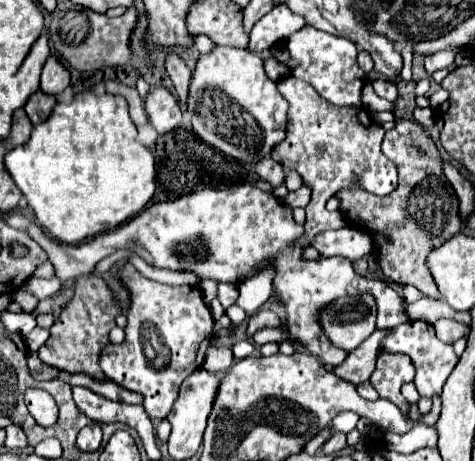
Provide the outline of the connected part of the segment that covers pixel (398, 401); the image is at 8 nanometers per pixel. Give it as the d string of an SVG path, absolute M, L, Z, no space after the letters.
M381 353L369 383L375 387L379 397L393 401L405 413L405 417L409 417L409 403L401 395L401 385L411 383L413 373L413 363L403 353Z

